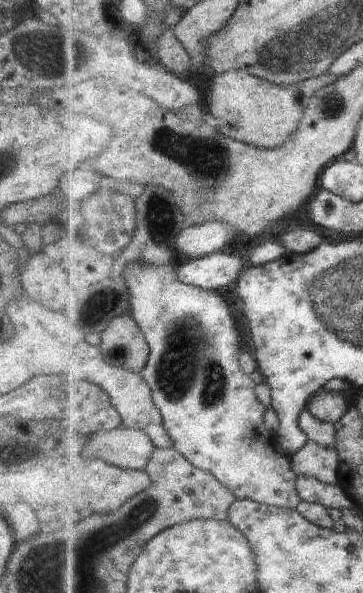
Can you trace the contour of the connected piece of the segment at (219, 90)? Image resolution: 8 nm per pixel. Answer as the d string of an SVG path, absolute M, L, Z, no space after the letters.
M230 70L223 74L216 72L211 77L210 101L206 104L208 110L213 106L211 113L222 122L218 130L235 140L267 150L281 148L289 142L304 119L314 94L341 79L327 72L308 82L280 85L246 70Z

